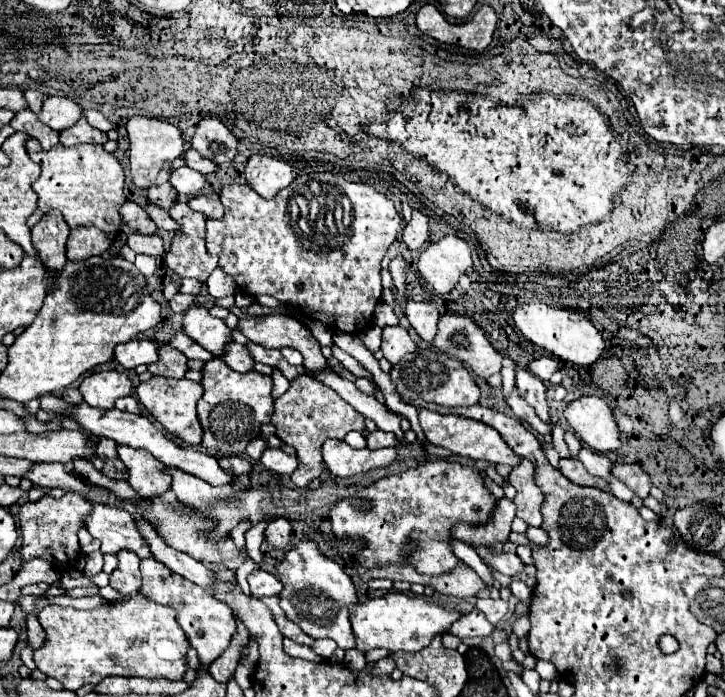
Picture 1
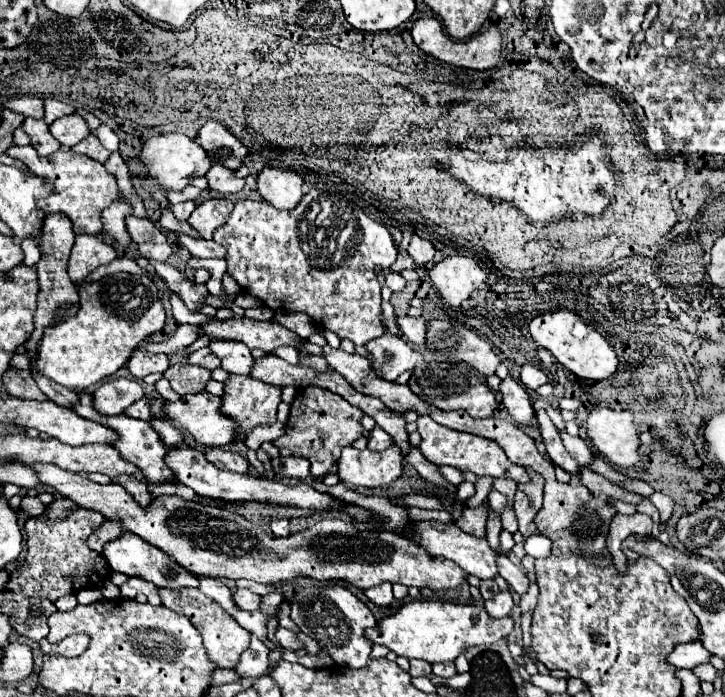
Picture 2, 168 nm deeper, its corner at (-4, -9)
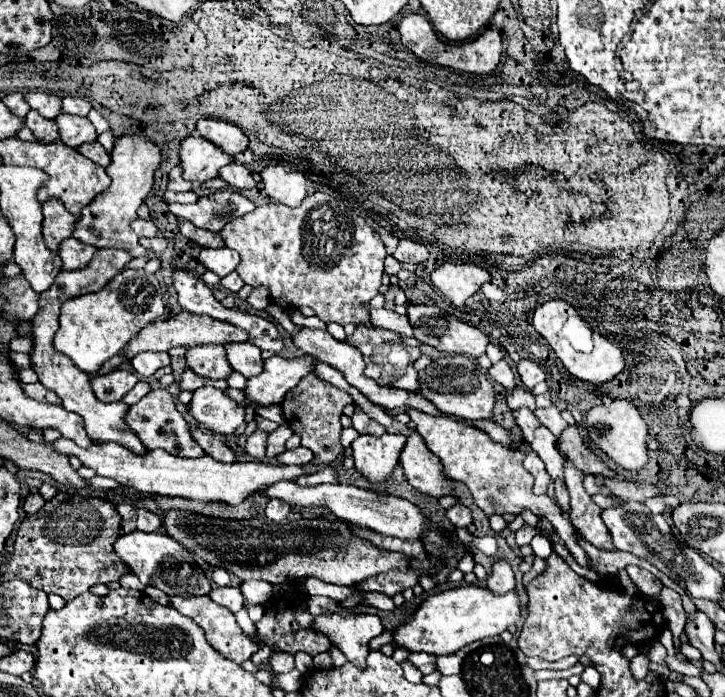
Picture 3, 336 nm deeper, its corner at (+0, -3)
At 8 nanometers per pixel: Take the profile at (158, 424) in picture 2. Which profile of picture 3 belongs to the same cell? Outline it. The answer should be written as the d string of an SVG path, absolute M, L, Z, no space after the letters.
M156 389L150 391L144 399L140 399L136 405L132 405L124 417L126 425L140 437L142 445L146 449L164 449L178 457L202 457L206 455L204 449L192 439L190 427L182 413L176 407L174 397L168 393L168 389Z

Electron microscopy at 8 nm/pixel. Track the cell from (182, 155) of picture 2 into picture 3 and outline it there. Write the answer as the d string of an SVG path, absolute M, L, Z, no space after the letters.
M190 135L182 141L180 165L188 181L204 183L216 179L220 177L220 169L230 163L234 163L232 155L226 155L220 147L200 135Z

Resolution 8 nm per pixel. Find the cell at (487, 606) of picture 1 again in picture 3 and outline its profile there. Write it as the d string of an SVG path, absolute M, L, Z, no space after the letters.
M498 559L492 567L492 573L486 579L486 587L494 593L508 593L514 589L514 571L506 559Z

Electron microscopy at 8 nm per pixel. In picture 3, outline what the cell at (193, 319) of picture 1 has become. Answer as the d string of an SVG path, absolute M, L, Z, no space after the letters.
M250 341L244 343L232 343L226 347L228 363L234 371L242 373L244 377L254 377L264 371L264 359L260 357L260 349L252 345Z

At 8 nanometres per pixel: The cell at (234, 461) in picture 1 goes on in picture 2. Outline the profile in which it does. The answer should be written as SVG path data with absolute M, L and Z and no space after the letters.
M206 449L206 457L222 471L248 473L248 461L238 453L224 451L224 449Z

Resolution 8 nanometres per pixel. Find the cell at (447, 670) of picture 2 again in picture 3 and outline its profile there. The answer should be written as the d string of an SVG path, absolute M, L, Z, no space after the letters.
M410 653L408 661L410 661L422 675L428 675L428 673L434 671L434 661L436 661L436 657L426 655L426 653Z

